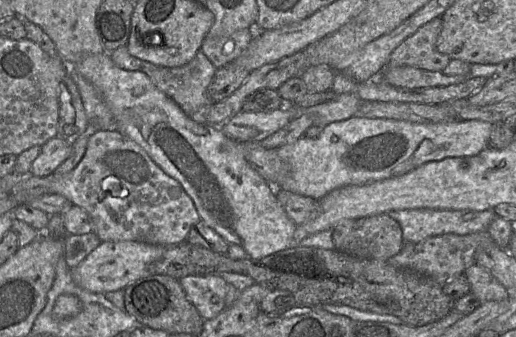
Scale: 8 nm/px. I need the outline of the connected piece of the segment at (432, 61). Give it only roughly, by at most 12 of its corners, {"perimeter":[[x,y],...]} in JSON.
{"perimeter":[[441,17],[393,50],[386,66],[443,71],[451,59],[436,48]]}

